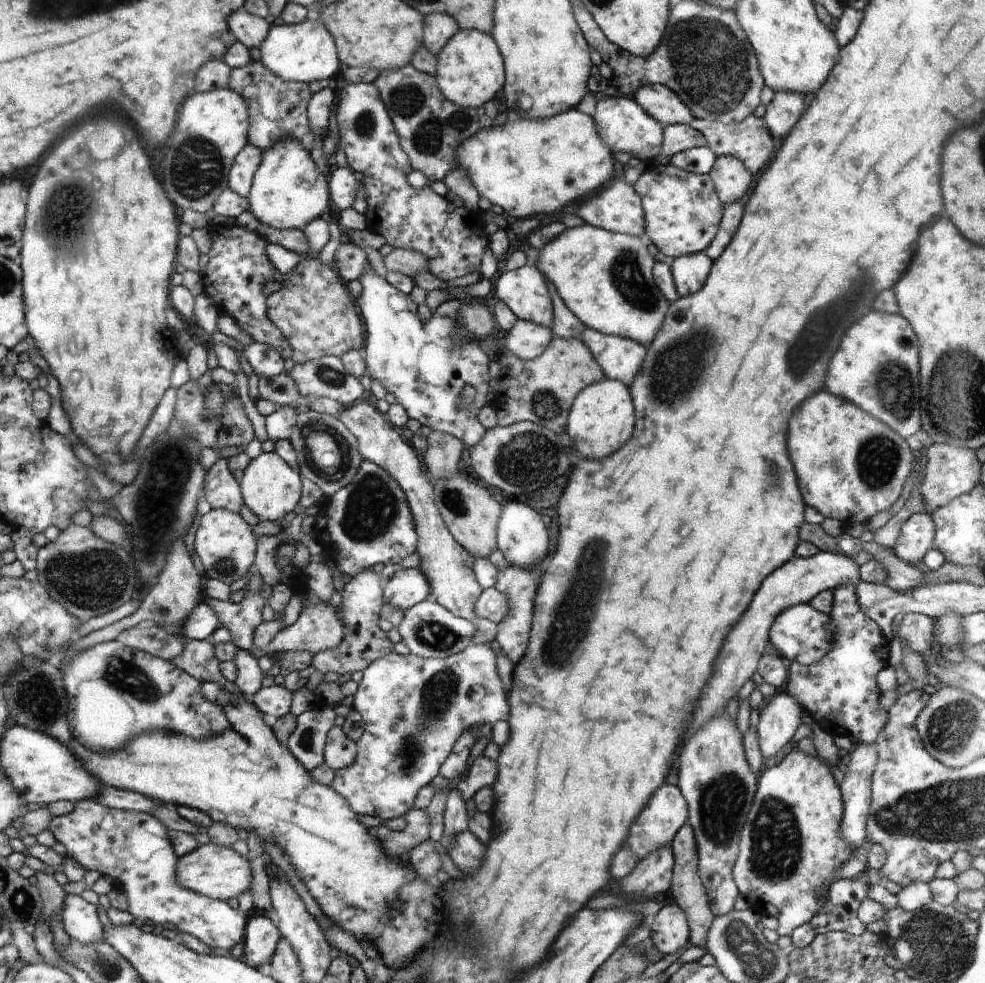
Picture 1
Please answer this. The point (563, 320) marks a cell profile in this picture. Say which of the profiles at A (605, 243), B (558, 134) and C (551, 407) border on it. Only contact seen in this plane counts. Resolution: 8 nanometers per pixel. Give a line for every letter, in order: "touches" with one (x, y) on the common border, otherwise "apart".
A: touches (565, 304)
B: apart
C: touches (566, 338)

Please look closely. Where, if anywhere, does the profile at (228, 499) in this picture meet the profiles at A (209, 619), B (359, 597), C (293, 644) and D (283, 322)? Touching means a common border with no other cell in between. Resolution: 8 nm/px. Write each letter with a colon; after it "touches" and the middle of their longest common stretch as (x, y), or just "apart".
A: apart
B: apart
C: apart
D: apart

